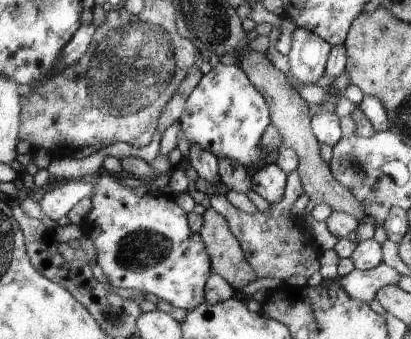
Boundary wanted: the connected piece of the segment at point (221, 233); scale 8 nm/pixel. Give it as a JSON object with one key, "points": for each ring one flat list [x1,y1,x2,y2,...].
{"points":[[206,209,199,235,211,257,211,274,224,277,232,288,241,291,243,286,256,280,252,267,244,256,239,240,228,228,226,219,214,209]]}

